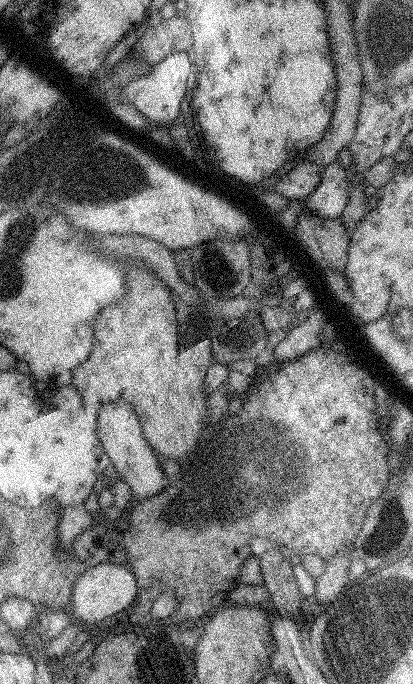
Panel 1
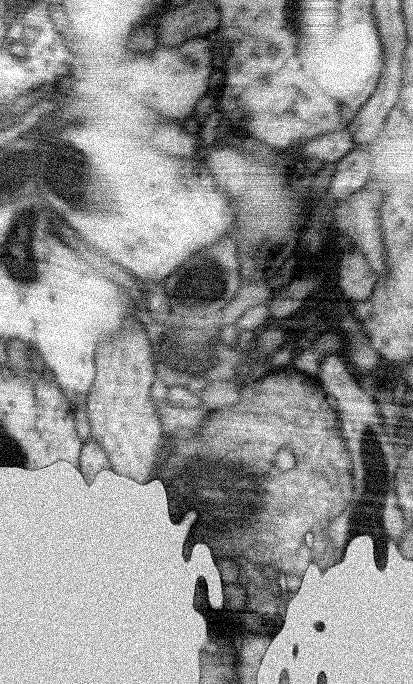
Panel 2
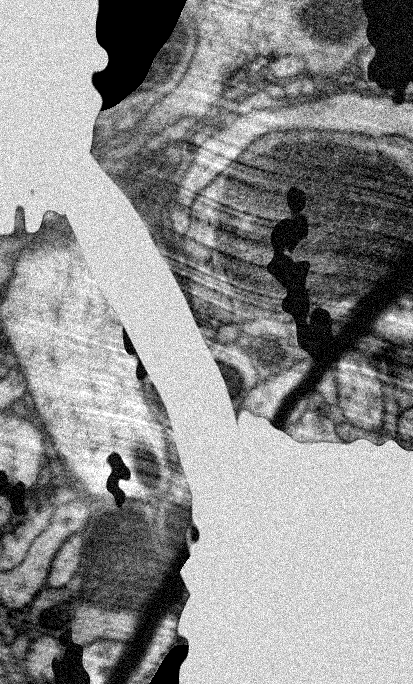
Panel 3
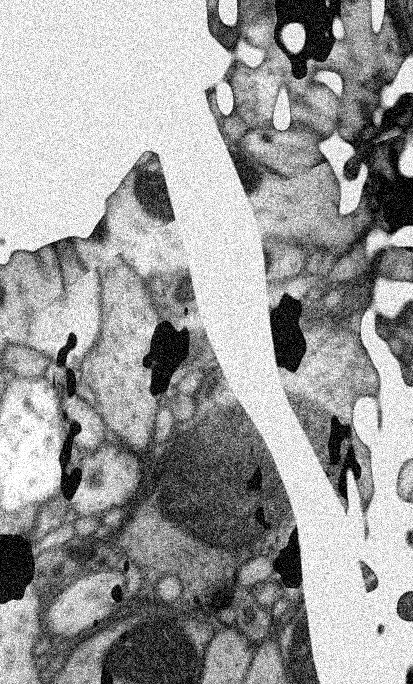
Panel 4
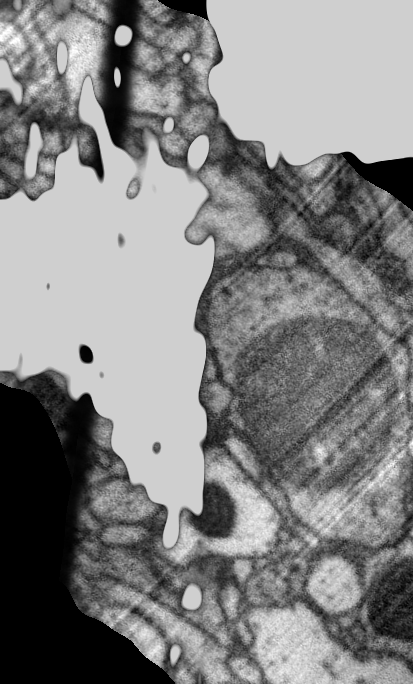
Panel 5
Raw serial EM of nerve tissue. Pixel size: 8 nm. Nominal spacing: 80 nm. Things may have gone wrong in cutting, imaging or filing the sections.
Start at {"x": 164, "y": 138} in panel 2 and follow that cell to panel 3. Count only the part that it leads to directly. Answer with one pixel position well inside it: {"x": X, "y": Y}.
{"x": 16, "y": 589}

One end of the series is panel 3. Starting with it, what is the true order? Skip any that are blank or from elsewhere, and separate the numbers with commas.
3, 5, 4, 1, 2

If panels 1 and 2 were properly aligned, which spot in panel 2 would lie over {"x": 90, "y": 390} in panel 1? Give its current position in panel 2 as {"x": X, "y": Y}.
{"x": 94, "y": 405}

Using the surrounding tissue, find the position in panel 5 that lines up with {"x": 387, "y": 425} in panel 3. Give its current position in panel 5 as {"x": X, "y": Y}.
{"x": 89, "y": 527}

